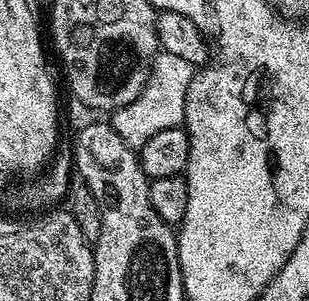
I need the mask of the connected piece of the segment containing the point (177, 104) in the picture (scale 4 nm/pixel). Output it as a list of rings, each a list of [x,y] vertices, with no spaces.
[[[159,51],[154,60],[152,74],[148,78],[144,90],[140,90],[136,102],[123,108],[117,108],[112,114],[112,126],[116,130],[116,134],[120,134],[120,138],[124,138],[124,142],[129,148],[139,150],[150,138],[155,137],[162,130],[183,127],[186,122],[188,88],[192,86],[195,75],[195,65],[189,64],[176,54]]]

